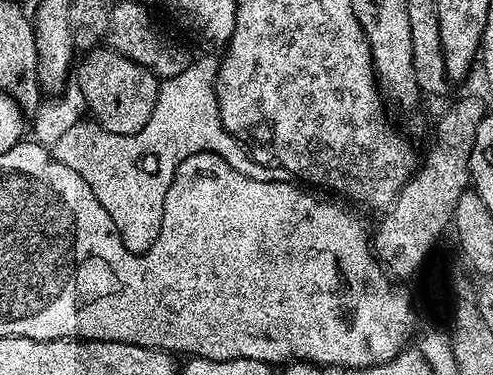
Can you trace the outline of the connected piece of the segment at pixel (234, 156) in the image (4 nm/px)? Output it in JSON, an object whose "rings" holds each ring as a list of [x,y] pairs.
{"rings":[[[203,56],[192,59],[191,64],[185,70],[181,70],[181,74],[177,74],[173,78],[162,81],[159,85],[159,93],[157,94],[157,106],[153,106],[153,114],[149,118],[149,122],[145,122],[145,126],[137,134],[126,136],[125,134],[113,134],[109,130],[105,130],[101,125],[96,124],[94,119],[81,118],[75,125],[70,126],[69,130],[59,141],[53,145],[53,155],[57,158],[57,162],[65,162],[65,166],[69,166],[69,170],[77,170],[77,174],[81,174],[81,178],[85,178],[85,182],[89,182],[89,190],[93,190],[93,194],[97,198],[97,202],[101,202],[101,206],[105,206],[105,214],[109,214],[109,218],[113,218],[113,226],[117,226],[121,242],[129,251],[142,254],[149,251],[153,246],[153,242],[157,238],[157,234],[163,225],[163,211],[165,210],[165,194],[169,194],[169,186],[173,182],[175,172],[179,168],[181,162],[185,162],[185,158],[189,158],[198,152],[212,152],[221,158],[225,158],[225,162],[229,162],[229,166],[233,166],[233,170],[237,170],[241,174],[245,174],[254,180],[281,180],[284,179],[285,173],[282,168],[272,166],[266,168],[263,164],[258,164],[241,145],[238,144],[236,137],[228,132],[227,128],[221,122],[221,114],[219,113],[219,103],[217,102],[217,90],[215,89],[215,75],[219,73],[219,60],[216,57]]]}

